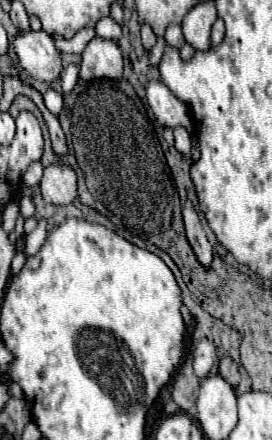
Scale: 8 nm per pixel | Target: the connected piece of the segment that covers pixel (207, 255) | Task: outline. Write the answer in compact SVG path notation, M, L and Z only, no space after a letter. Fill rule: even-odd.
M191 202L185 204L183 208L183 222L185 222L185 234L187 234L187 240L191 244L191 248L195 250L197 254L197 260L203 268L209 270L211 266L211 260L213 260L213 248L205 236L205 230L201 226L201 220L197 216L197 212L193 210Z

